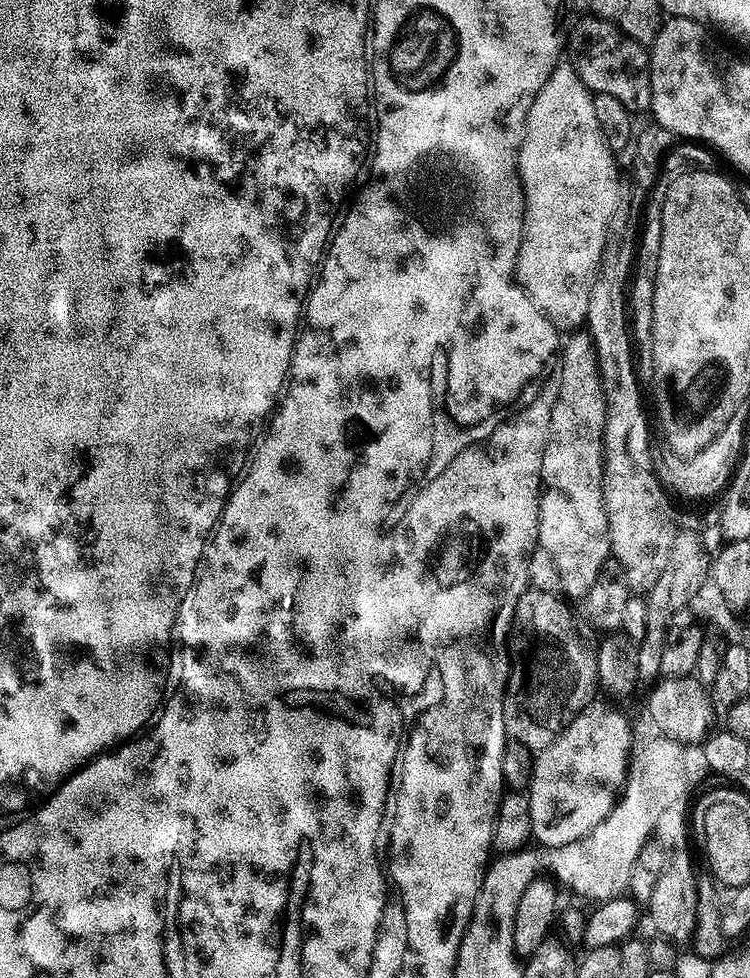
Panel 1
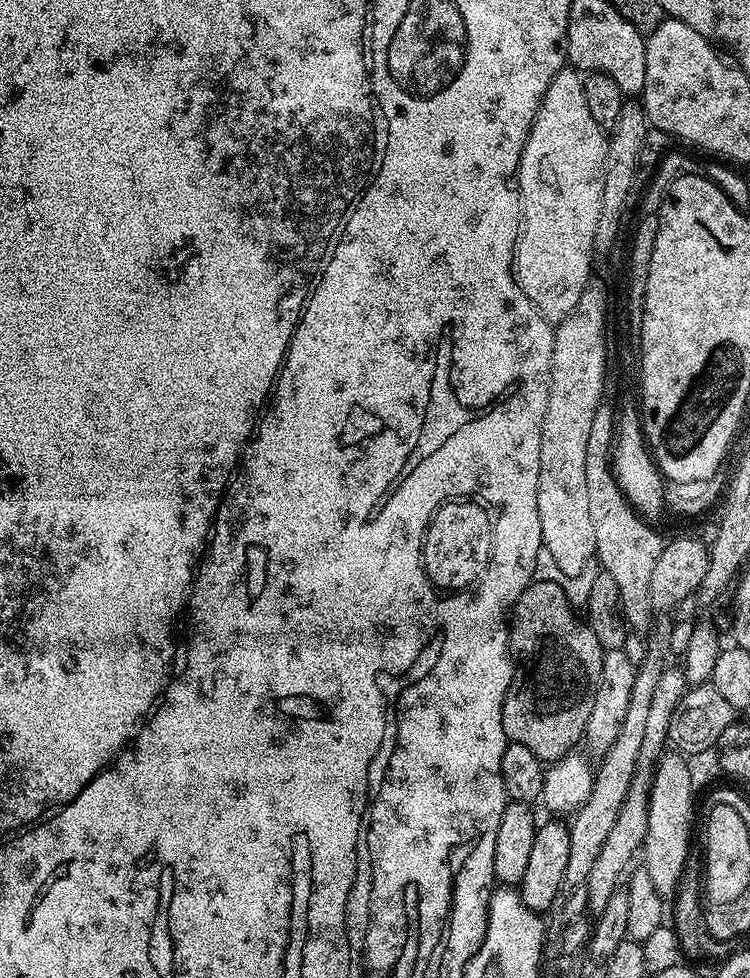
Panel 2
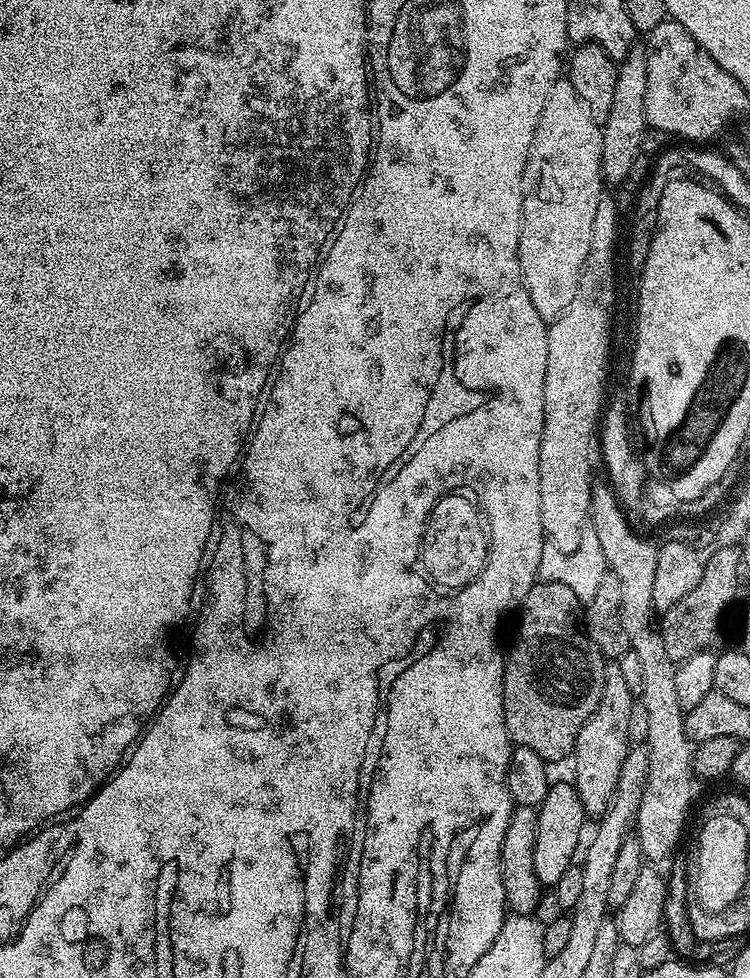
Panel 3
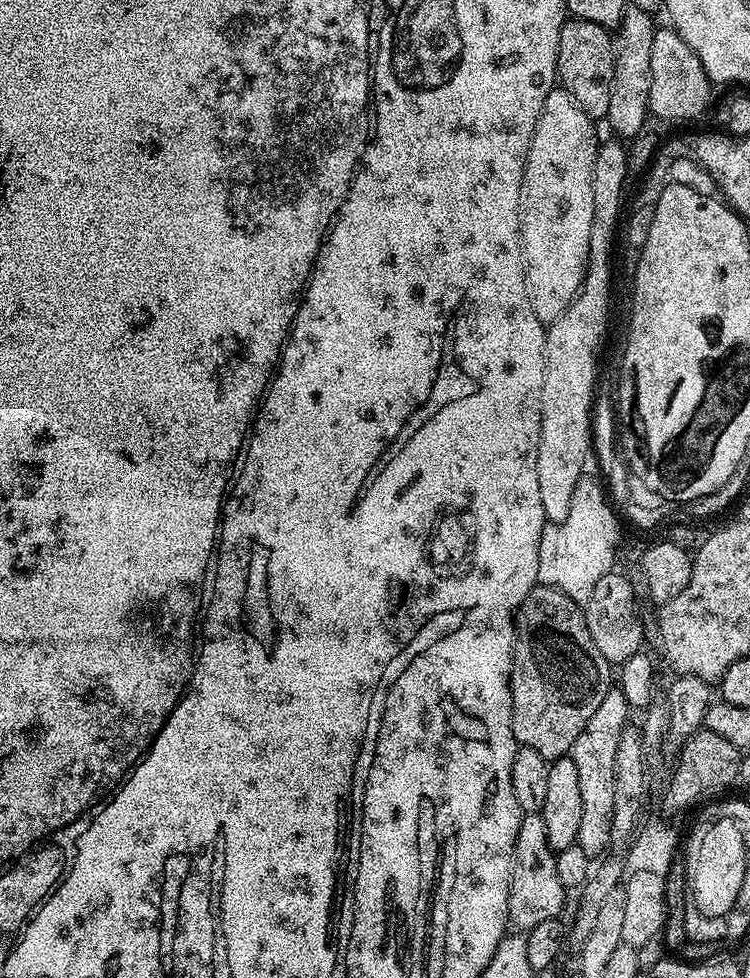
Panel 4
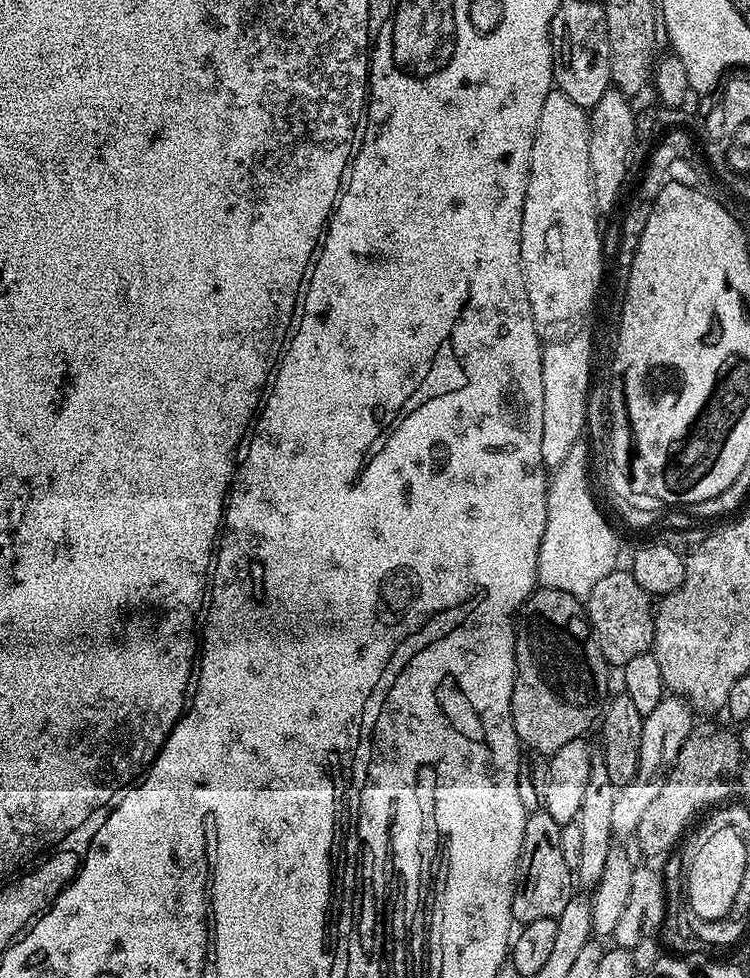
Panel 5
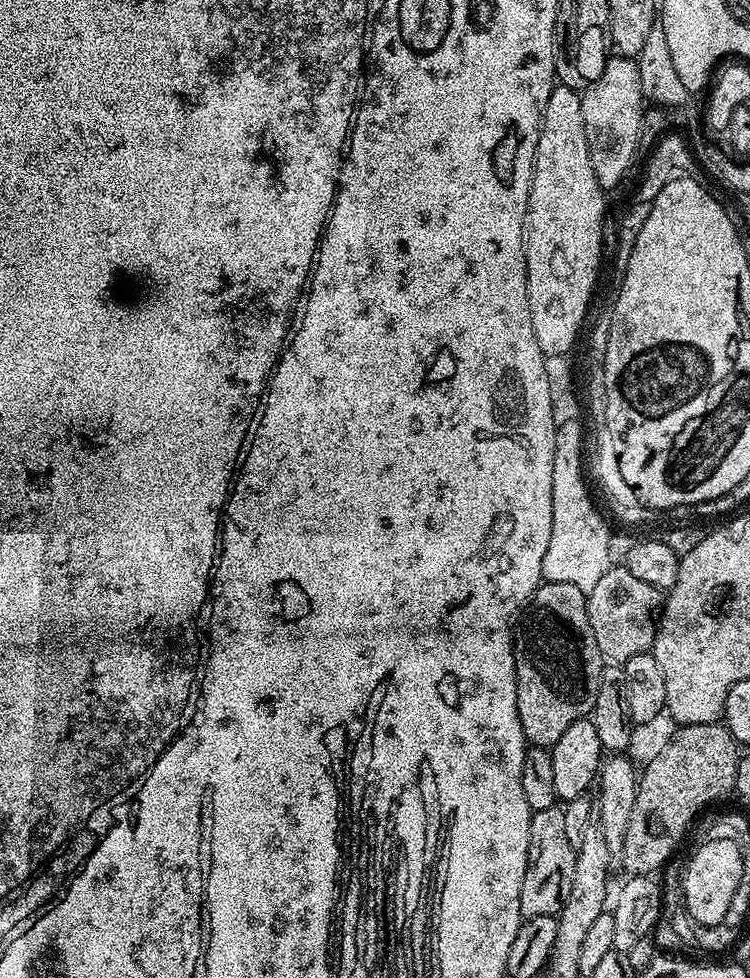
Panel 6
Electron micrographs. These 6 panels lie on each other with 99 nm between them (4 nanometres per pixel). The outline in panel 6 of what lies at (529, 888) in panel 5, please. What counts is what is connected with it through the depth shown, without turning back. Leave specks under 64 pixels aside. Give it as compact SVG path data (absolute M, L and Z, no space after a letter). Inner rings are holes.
M553 806L532 813L530 818L530 842L526 874L522 882L520 915L559 917L566 898L570 898L570 885L574 882L576 849L566 839L566 814L563 807Z

